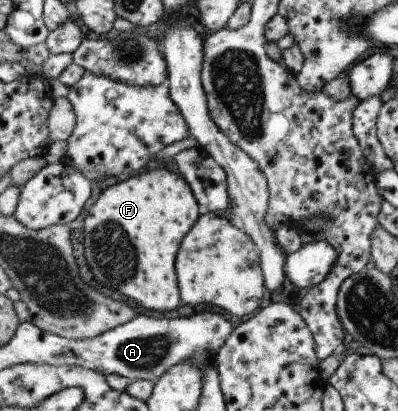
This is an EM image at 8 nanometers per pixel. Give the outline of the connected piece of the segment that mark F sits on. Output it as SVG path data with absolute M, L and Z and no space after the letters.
M166 168L145 171L116 184L111 184L90 207L85 220L86 260L95 277L109 288L133 299L151 311L175 311L183 305L178 284L177 259L183 238L202 215L198 199L190 183Z

